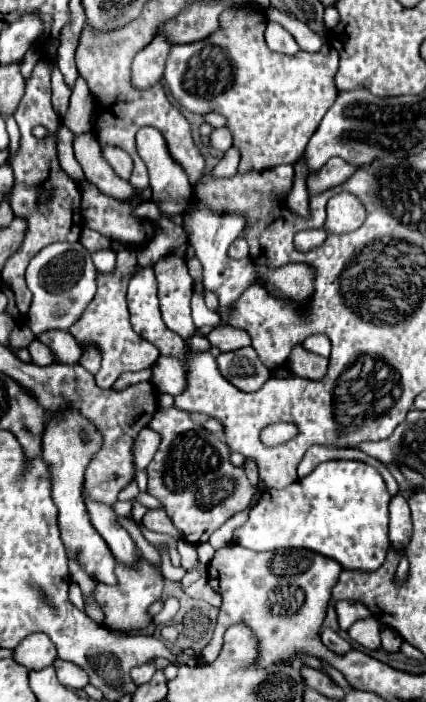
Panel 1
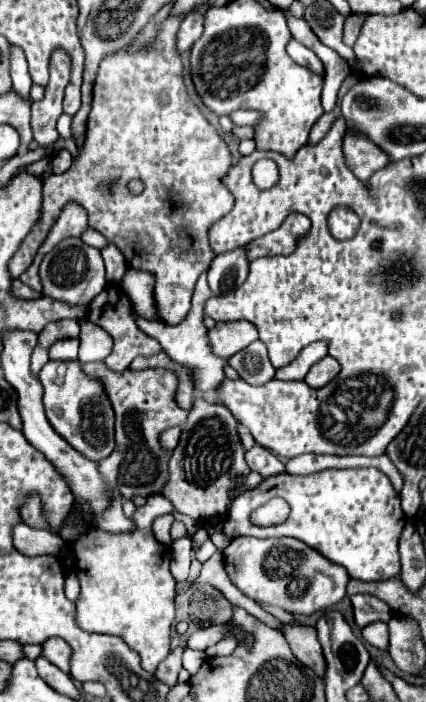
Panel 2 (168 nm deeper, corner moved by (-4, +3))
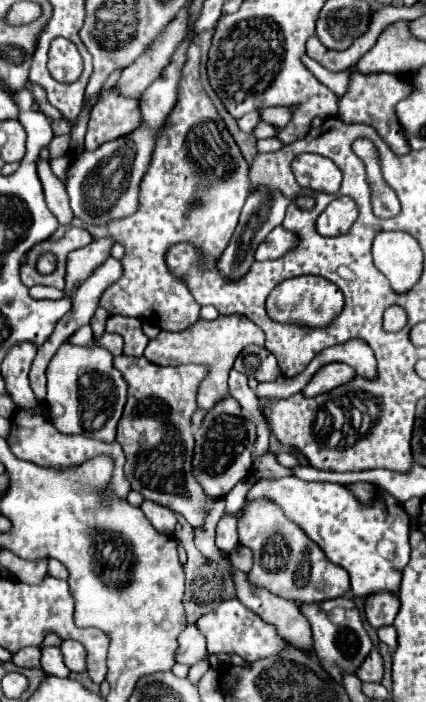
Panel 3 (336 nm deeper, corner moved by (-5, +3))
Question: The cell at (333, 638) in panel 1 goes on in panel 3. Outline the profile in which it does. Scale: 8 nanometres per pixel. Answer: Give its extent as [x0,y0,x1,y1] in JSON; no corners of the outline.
[302,596,372,684]

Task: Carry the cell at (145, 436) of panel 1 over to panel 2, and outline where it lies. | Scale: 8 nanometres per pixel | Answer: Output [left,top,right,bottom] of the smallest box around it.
[161,426,181,450]

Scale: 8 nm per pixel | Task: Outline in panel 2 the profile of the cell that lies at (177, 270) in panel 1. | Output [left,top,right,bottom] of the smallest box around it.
[11,18,233,324]

